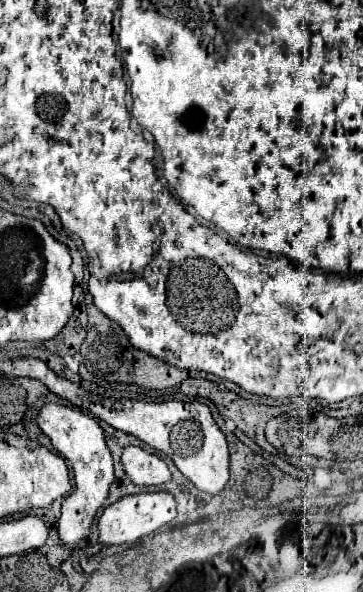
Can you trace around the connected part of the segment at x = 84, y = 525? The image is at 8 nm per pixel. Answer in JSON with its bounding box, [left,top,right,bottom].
[39,404,113,546]

